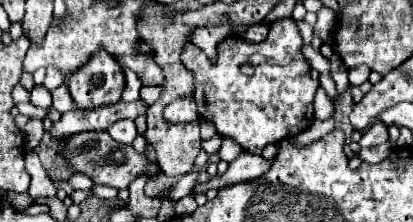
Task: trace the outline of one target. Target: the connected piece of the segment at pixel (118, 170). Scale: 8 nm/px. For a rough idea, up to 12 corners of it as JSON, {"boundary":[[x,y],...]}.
{"boundary":[[108,132],[70,136],[70,168],[112,188],[158,164]]}

